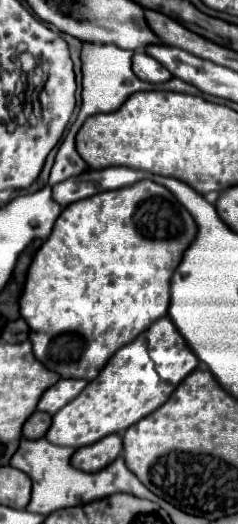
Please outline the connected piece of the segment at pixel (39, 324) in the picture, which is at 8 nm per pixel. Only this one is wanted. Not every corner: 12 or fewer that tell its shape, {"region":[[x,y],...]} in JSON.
{"region":[[148,179],[68,205],[20,315],[96,379],[168,313],[196,233]]}

